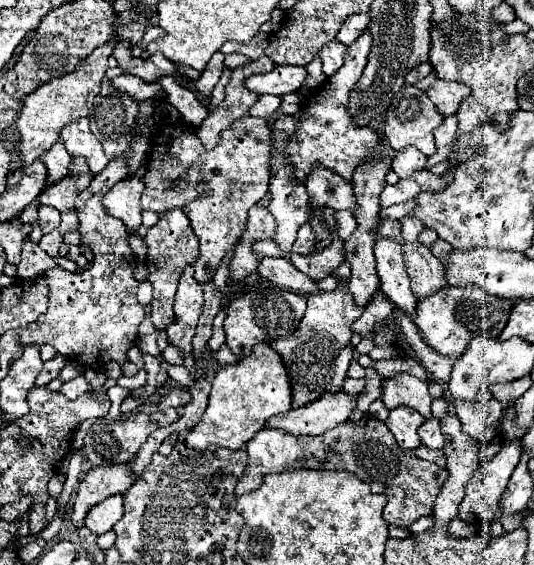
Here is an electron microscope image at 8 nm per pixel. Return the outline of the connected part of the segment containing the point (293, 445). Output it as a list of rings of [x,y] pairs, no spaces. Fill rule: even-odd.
[[[365,414],[361,420],[347,420],[337,424],[333,430],[327,430],[321,436],[293,436],[285,430],[263,428],[249,442],[249,464],[245,476],[239,480],[235,494],[241,496],[261,486],[263,478],[273,472],[289,472],[289,470],[345,470],[361,478],[371,486],[373,492],[383,494],[387,498],[387,506],[383,510],[383,518],[387,524],[407,528],[421,516],[429,516],[433,512],[435,498],[447,480],[447,470],[439,468],[433,462],[417,458],[411,450],[403,450],[385,422],[375,416]]]

